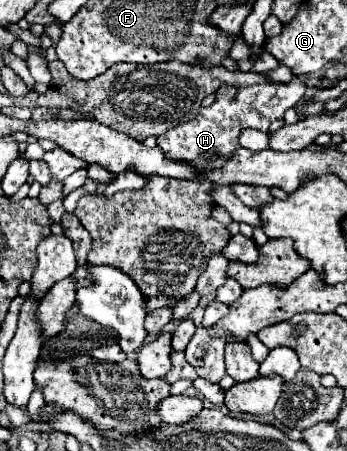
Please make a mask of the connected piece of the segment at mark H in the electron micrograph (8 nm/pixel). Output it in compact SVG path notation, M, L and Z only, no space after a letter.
M294 76L288 84L258 84L258 86L220 86L216 100L208 108L200 108L196 118L176 126L158 136L158 148L174 162L188 162L194 172L204 174L218 170L240 148L238 136L246 128L268 132L274 120L280 120L288 108L294 108L304 100L306 84Z

